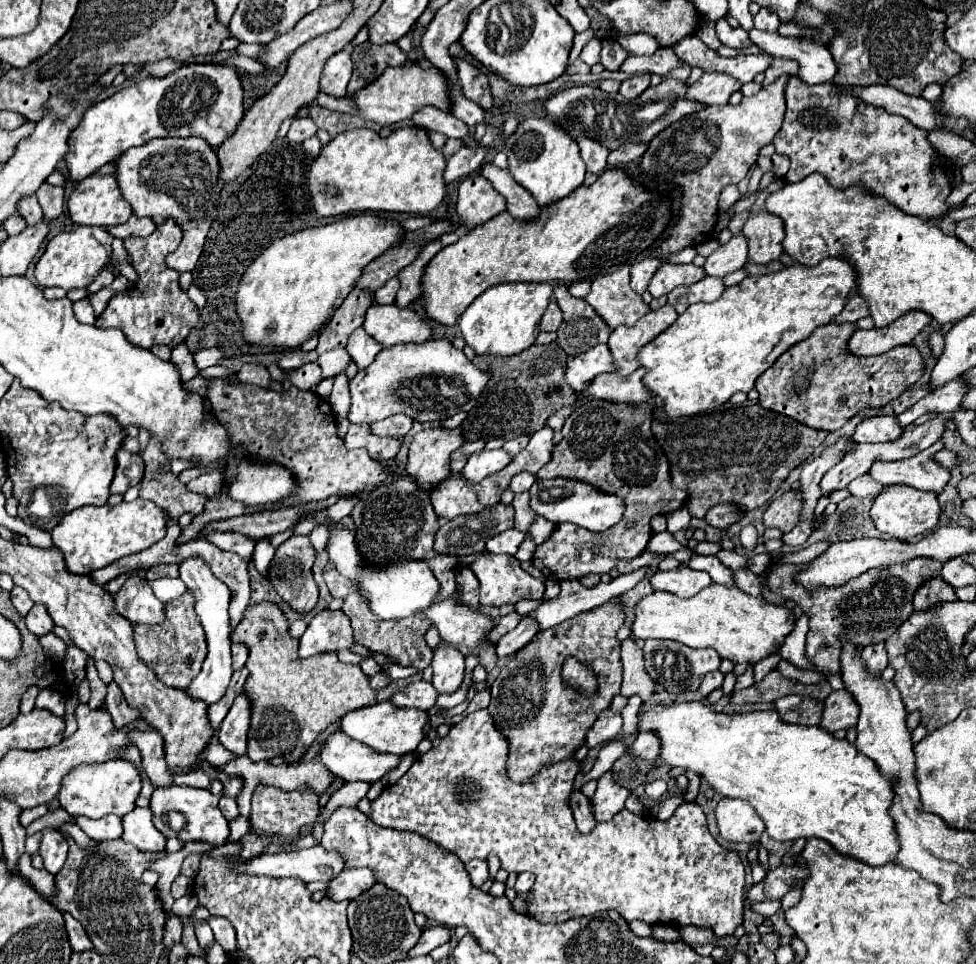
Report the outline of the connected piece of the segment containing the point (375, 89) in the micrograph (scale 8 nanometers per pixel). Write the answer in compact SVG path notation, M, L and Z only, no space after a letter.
M405 64L401 68L389 68L377 82L365 86L365 90L357 92L357 98L353 98L359 106L361 118L373 120L381 126L393 126L401 120L409 120L417 110L425 106L435 106L443 112L451 112L449 106L453 106L449 98L449 84L441 70L435 66L423 66L423 64Z

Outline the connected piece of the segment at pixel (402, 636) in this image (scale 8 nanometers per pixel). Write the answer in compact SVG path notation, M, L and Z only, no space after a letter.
M327 562L327 566L323 568L323 578L325 578L325 584L327 584L331 596L343 600L341 610L351 618L355 640L359 644L363 644L371 652L381 652L381 654L387 654L387 656L395 656L401 666L413 666L417 670L425 670L429 666L429 662L433 658L433 652L425 642L425 632L429 630L431 622L423 614L417 612L411 618L381 620L371 612L367 600L359 592L359 586L355 582L351 582L351 580L343 580L343 576L335 570L335 566L331 562Z

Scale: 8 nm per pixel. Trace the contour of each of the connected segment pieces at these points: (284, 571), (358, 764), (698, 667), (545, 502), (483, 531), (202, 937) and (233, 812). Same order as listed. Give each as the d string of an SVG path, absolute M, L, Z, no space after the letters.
M291 536L287 542L283 542L275 550L275 558L273 558L271 566L269 566L269 574L271 574L269 582L271 582L271 586L277 590L277 594L297 614L307 614L317 604L319 590L317 590L317 584L315 584L313 572L311 572L313 560L315 560L315 550L313 550L313 544L311 544L309 536Z
M335 732L327 738L323 750L321 750L321 762L345 782L377 782L387 772L395 770L401 762L399 756L393 754L377 754L375 750L369 750L369 746L351 740L343 732Z
M647 640L643 654L645 654L645 670L651 676L651 680L657 682L659 686L663 686L671 694L679 694L679 692L687 692L687 690L695 692L699 688L703 676L707 672L717 670L721 664L721 658L713 648L695 650L685 644L677 644L673 640Z
M553 478L553 480L537 480L531 486L531 508L539 516L551 520L553 524L571 522L591 532L603 532L621 520L625 512L625 502L619 496L605 494L587 482L569 480L569 478Z
M513 504L487 506L477 514L465 514L443 524L435 536L435 550L453 556L469 556L485 550L485 542L515 524Z
M207 922L196 924L195 934L196 934L198 943L202 948L205 948L211 945L215 941L213 932Z
M221 796L219 798L219 810L223 812L223 816L227 820L233 820L239 816L239 810L237 810L237 802L233 798L227 798L227 796Z

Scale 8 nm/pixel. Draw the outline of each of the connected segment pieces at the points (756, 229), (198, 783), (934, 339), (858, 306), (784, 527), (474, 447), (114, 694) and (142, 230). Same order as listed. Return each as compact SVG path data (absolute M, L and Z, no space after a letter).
M767 210L751 212L751 216L743 224L743 234L749 240L749 262L767 264L771 260L777 260L783 252L783 220L769 214Z
M201 768L193 770L189 774L183 774L183 776L173 776L173 782L183 784L183 786L193 786L193 788L205 788L213 794L221 794L221 790L223 790L223 784L217 778L205 774Z
M939 328L939 332L933 332L933 334L931 334L931 338L929 338L929 346L931 346L931 350L933 350L933 356L935 356L935 358L939 358L939 356L941 356L941 350L943 350L943 344L945 344L945 342L943 342L945 332L947 332L947 330L941 330L941 328Z
M855 294L845 304L845 310L837 318L833 318L833 322L839 322L839 324L843 324L843 322L857 322L857 320L861 320L865 316L869 316L869 306L867 306L867 302L865 302L865 298L861 294Z
M785 492L781 498L773 500L765 514L763 514L763 524L765 528L779 528L781 532L791 532L801 518L803 510L803 498L799 492Z
M477 440L477 442L465 442L461 448L457 448L457 450L451 454L451 472L453 472L453 474L461 472L463 466L467 464L469 456L471 456L473 452L479 452L483 446L485 446L485 442L483 442L483 440Z
M111 682L107 688L109 688L109 692L107 692L107 696L105 696L105 708L107 708L107 712L111 714L111 718L113 718L113 722L115 722L117 728L123 728L123 726L127 726L129 722L133 722L133 718L139 718L137 710L133 710L133 708L125 702L125 698L123 698L123 694L121 694L121 688L119 688L115 682Z
M133 214L125 224L107 228L107 232L109 232L111 236L121 238L121 240L125 240L125 238L129 238L129 236L141 236L141 238L143 238L143 236L149 236L153 230L155 230L155 224L153 224L151 218L139 218L139 216L135 216L135 214Z

